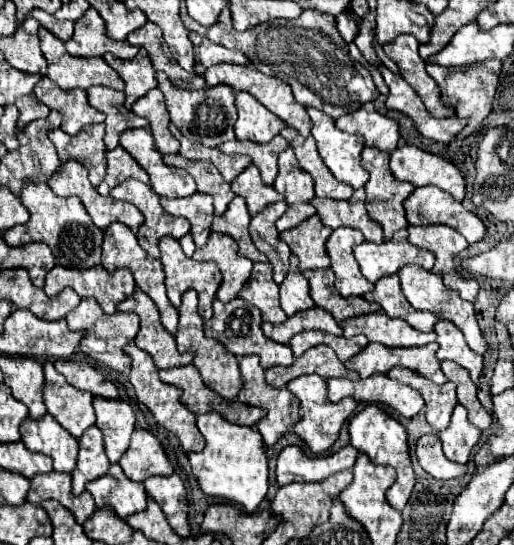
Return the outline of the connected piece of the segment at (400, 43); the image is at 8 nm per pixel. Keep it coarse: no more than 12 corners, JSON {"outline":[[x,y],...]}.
{"outline":[[400,35],[384,53],[402,69],[434,117],[454,115],[418,55],[418,39]]}

